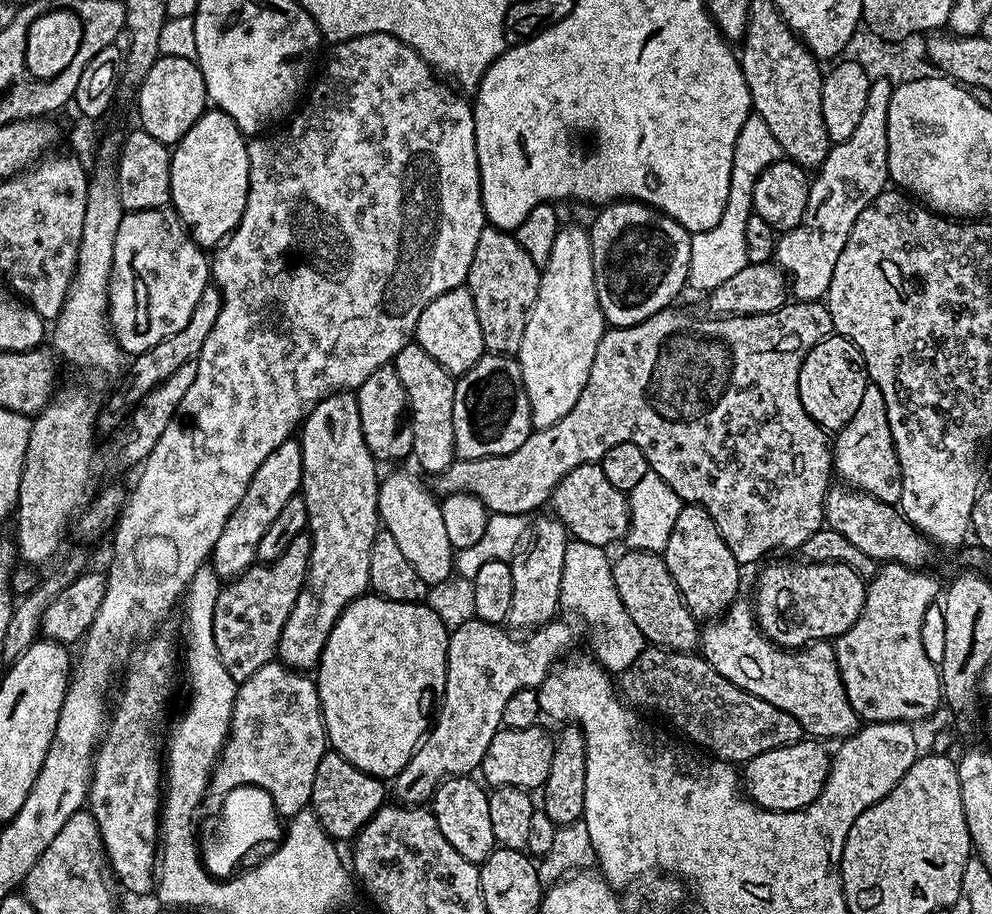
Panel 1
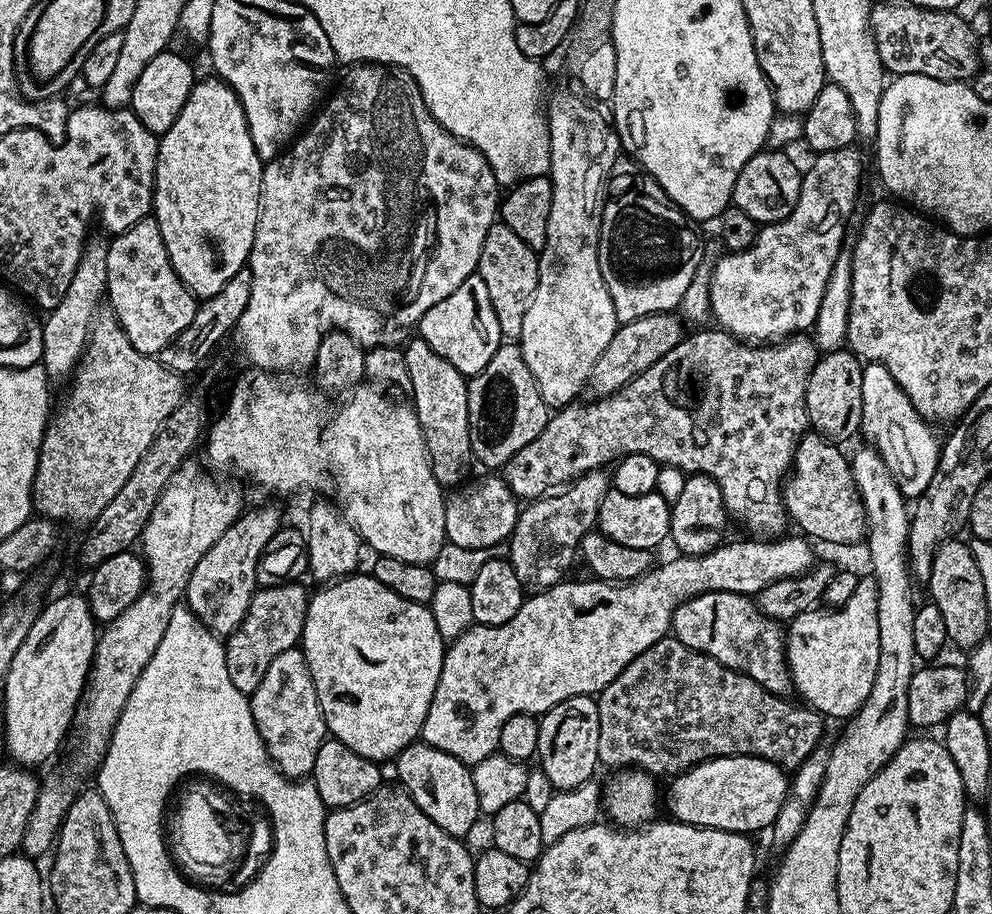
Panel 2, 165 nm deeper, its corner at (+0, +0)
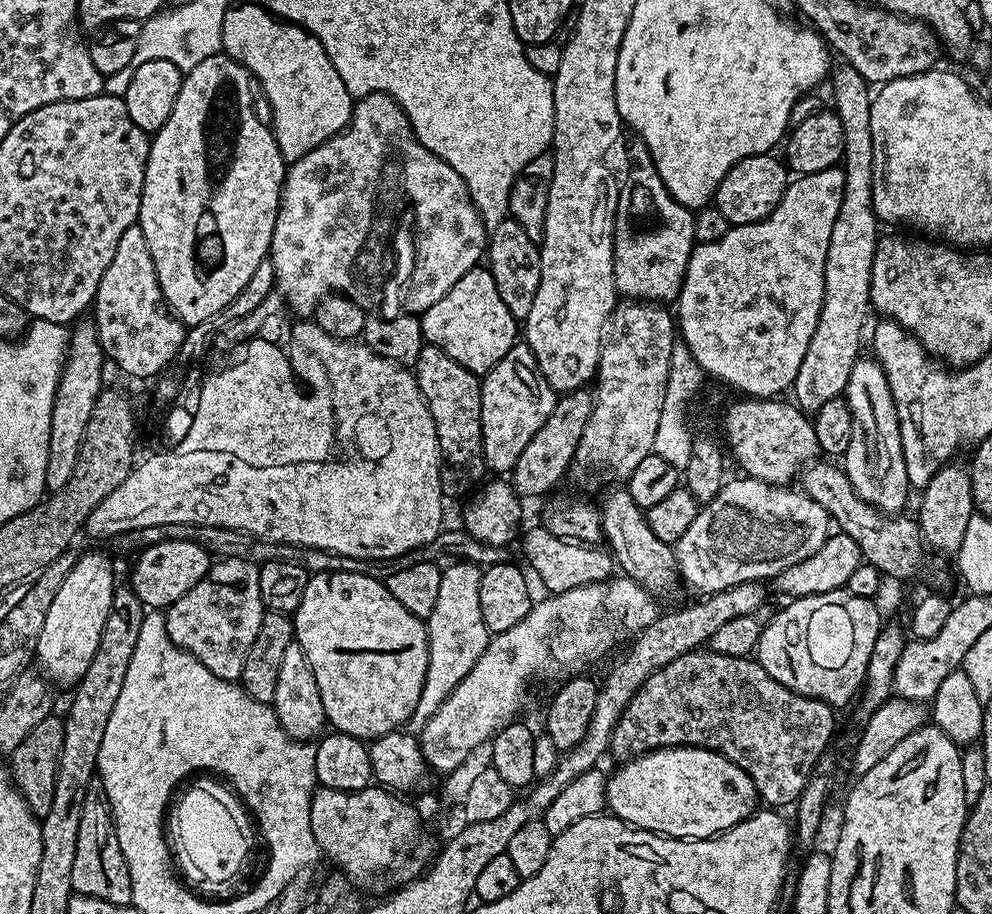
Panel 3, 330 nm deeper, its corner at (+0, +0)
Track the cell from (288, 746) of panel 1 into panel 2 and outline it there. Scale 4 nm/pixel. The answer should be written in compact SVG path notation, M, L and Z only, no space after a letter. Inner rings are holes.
M299 647L282 650L282 654L278 654L278 658L270 662L262 682L258 682L258 690L251 692L250 699L258 734L262 734L262 742L270 758L276 763L276 769L291 780L311 777L314 758L318 758L318 746L322 746L329 731L324 724L324 715L318 702L314 678L310 674L310 666L306 662L303 651Z

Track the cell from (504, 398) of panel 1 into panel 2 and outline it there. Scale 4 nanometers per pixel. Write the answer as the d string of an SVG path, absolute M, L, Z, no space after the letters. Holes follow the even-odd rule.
M501 343L494 358L490 358L490 362L486 362L486 366L478 375L468 380L468 409L470 410L472 455L479 463L481 460L488 467L485 469L503 469L504 463L510 458L514 458L514 454L518 454L518 450L522 450L522 446L526 446L526 442L534 442L534 438L538 438L538 434L542 434L550 415L550 409L545 404L542 394L530 374L530 366L526 366L519 343Z

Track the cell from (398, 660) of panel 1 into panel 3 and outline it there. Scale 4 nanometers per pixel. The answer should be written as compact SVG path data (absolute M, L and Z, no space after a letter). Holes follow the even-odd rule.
M317 572L309 575L306 590L302 594L302 602L294 613L294 640L302 646L306 658L310 662L310 670L314 670L314 682L318 682L318 690L322 694L324 719L337 732L345 732L357 736L359 740L371 742L380 736L403 729L408 719L414 714L418 700L422 696L423 683L426 682L428 666L428 629L425 621L419 620L406 606L400 605L398 598L390 594L387 583L383 579L354 574L353 572Z

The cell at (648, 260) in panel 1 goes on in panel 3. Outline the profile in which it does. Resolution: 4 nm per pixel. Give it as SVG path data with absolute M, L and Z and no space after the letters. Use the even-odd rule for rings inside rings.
M633 143L628 152L629 172L622 176L618 206L614 210L612 222L612 249L614 250L614 282L617 293L628 300L641 302L672 302L680 295L680 287L690 262L692 249L696 247L694 238L693 213L681 206L666 190L658 170L654 166L648 147Z

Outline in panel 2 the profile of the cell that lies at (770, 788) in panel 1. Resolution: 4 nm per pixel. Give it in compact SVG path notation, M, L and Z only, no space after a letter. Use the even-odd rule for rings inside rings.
M713 756L671 777L668 812L673 821L699 828L753 834L771 829L787 796L790 776L779 764L757 756Z

